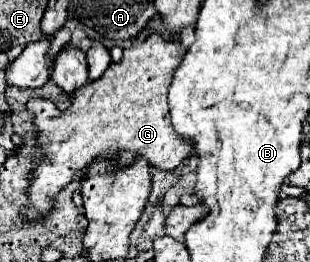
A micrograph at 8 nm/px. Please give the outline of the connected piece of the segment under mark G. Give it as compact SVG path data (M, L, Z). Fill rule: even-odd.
M152 33L146 41L130 39L120 45L124 47L120 63L110 63L100 79L78 89L66 111L58 111L58 107L48 99L28 101L26 107L34 113L38 141L46 153L46 159L40 161L38 169L32 173L32 185L28 189L30 203L24 213L30 221L46 215L52 209L52 197L72 179L84 177L88 165L106 149L124 149L118 157L120 165L142 155L152 167L164 171L176 169L192 153L192 143L174 131L166 101L172 73L186 47L178 39L164 39L160 33Z

